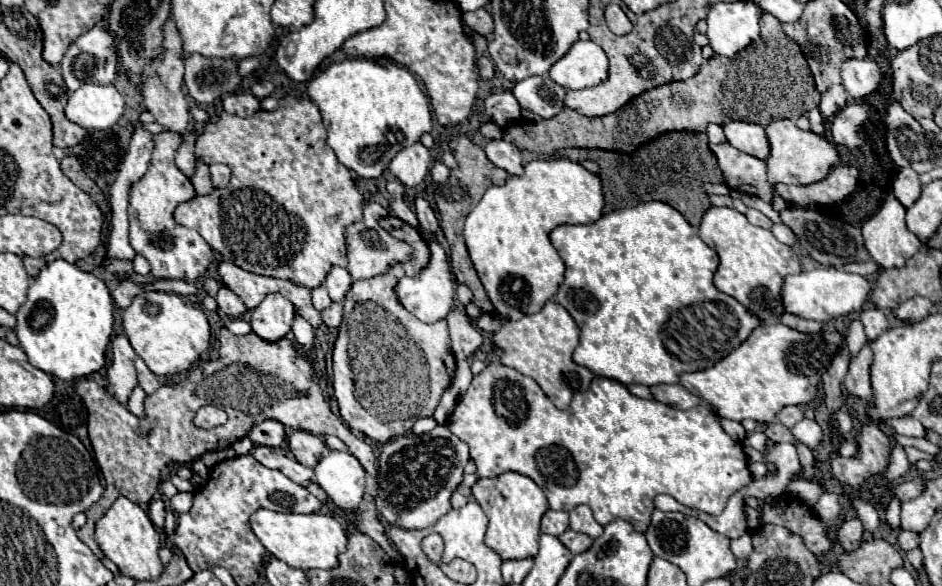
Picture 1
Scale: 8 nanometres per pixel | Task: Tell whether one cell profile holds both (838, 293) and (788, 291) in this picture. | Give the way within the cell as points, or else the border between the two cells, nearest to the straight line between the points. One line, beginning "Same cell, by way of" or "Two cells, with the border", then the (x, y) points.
Same cell, by way of (810, 286)

